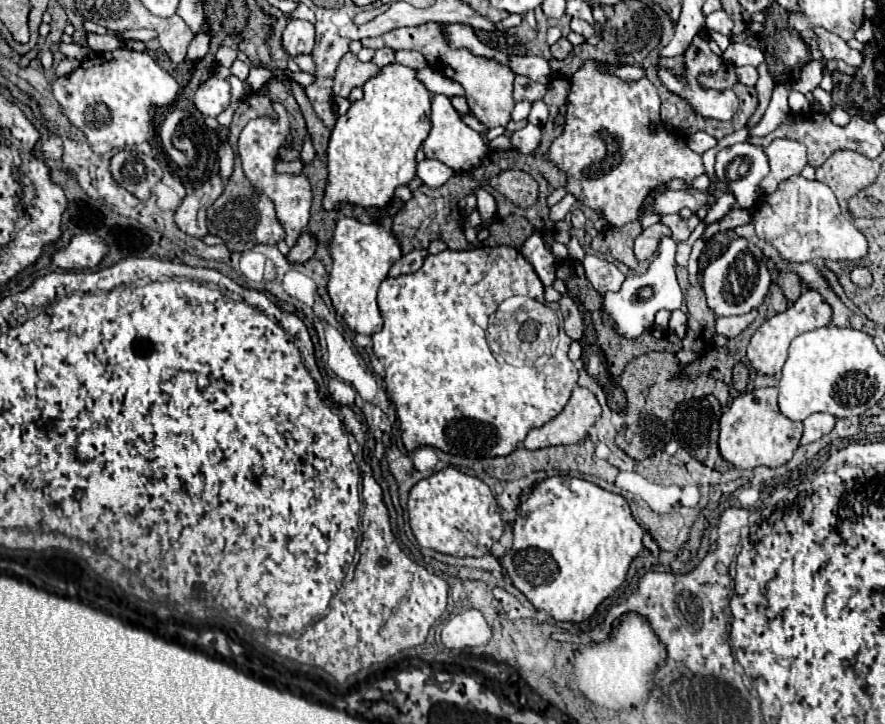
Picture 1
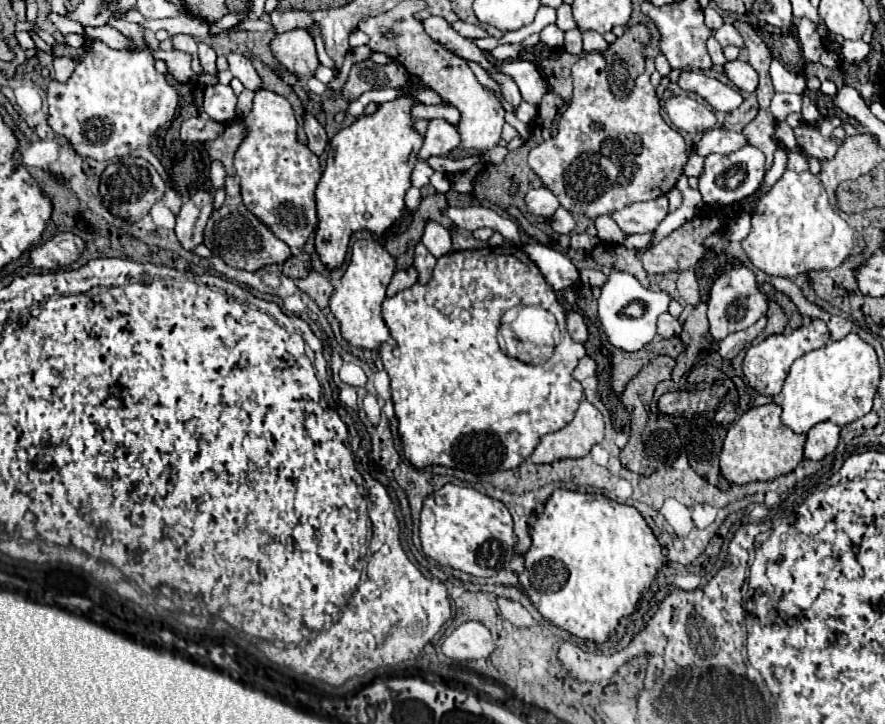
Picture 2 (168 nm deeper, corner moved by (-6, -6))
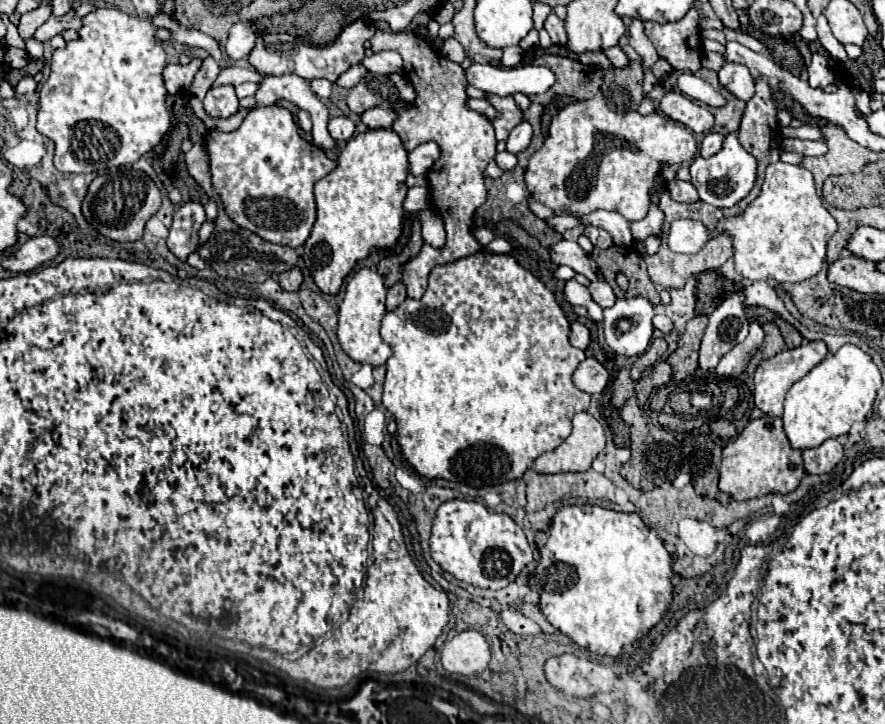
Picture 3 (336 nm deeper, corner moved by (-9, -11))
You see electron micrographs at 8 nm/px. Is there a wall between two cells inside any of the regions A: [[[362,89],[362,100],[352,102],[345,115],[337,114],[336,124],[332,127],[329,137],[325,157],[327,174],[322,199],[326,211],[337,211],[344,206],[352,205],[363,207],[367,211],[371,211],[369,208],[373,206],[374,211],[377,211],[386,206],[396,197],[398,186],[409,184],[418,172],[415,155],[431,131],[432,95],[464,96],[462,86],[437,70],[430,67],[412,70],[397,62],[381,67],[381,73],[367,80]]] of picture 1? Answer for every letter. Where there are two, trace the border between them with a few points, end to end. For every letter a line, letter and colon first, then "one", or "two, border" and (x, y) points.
A: two, border (415, 70), (416, 79), (432, 94)

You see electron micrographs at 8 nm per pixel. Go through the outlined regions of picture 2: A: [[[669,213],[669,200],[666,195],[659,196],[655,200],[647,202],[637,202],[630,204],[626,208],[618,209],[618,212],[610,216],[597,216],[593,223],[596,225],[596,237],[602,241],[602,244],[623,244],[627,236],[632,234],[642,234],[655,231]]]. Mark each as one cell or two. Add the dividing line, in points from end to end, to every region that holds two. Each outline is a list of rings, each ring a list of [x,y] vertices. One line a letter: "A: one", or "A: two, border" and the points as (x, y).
A: two, border (609, 217), (619, 227), (629, 234)

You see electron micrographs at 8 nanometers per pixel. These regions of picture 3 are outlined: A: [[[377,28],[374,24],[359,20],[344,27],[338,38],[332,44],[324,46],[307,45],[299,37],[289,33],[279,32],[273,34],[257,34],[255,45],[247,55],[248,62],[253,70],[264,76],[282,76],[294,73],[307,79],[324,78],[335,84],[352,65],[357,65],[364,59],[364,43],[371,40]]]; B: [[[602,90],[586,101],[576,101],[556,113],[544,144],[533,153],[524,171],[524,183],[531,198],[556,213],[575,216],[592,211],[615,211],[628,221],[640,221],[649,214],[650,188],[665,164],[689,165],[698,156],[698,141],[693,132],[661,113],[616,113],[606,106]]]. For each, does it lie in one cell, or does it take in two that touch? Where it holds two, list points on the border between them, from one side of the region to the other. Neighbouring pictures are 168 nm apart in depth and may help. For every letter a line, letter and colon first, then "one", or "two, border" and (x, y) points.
A: one
B: one

